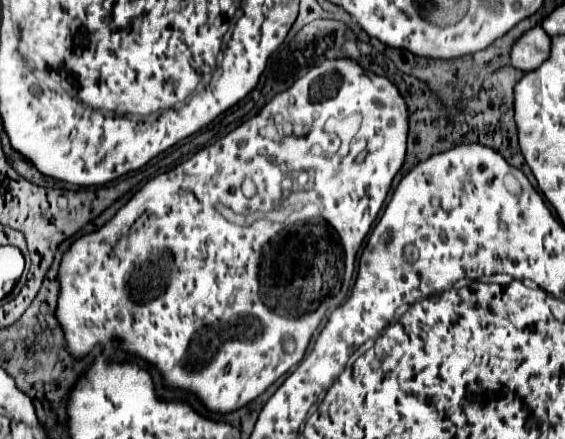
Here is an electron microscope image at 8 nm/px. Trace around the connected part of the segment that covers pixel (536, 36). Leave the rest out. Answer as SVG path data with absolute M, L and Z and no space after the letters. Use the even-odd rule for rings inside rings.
M539 26L527 30L511 48L511 64L523 72L535 70L549 56L549 40Z

